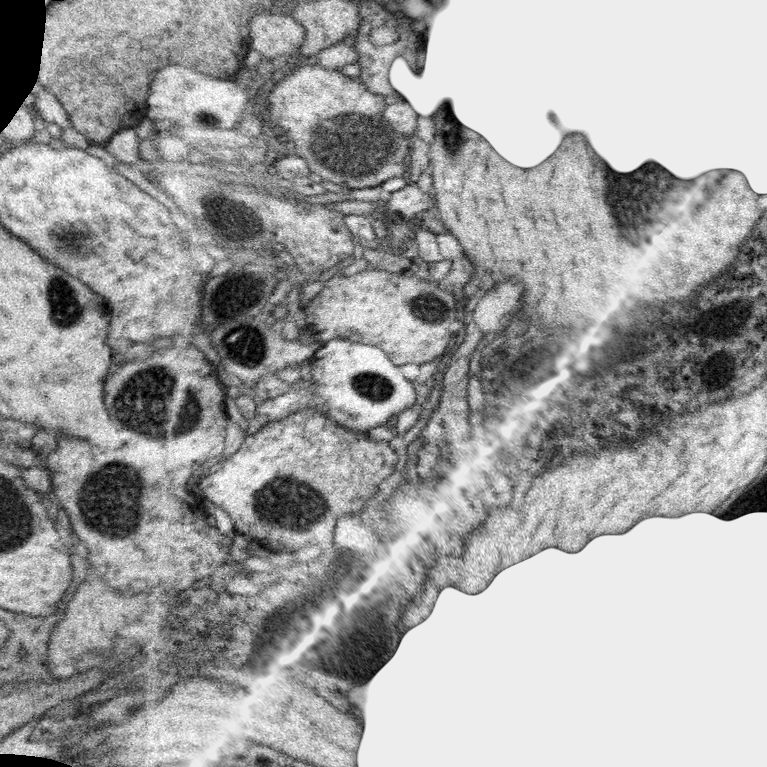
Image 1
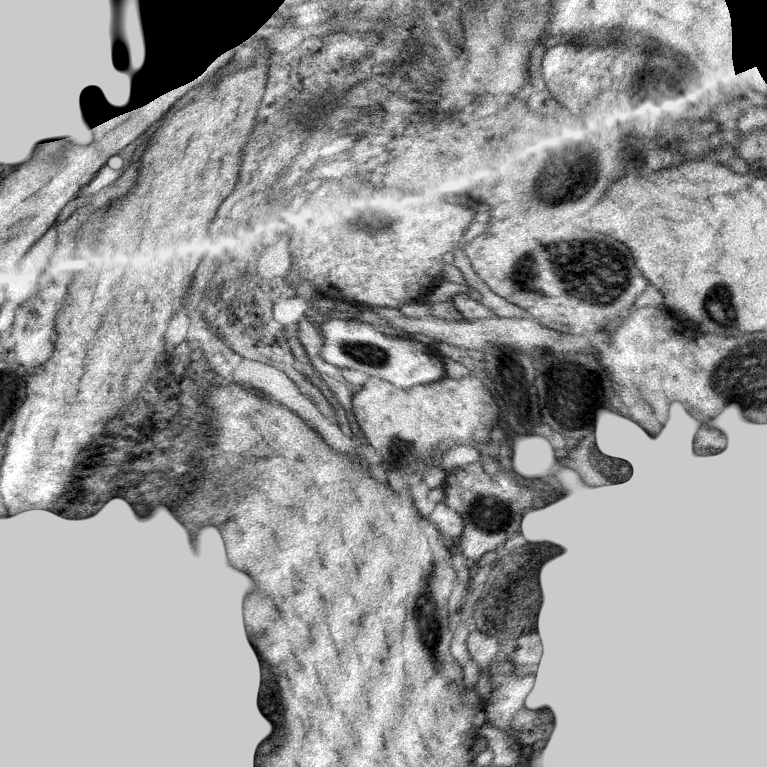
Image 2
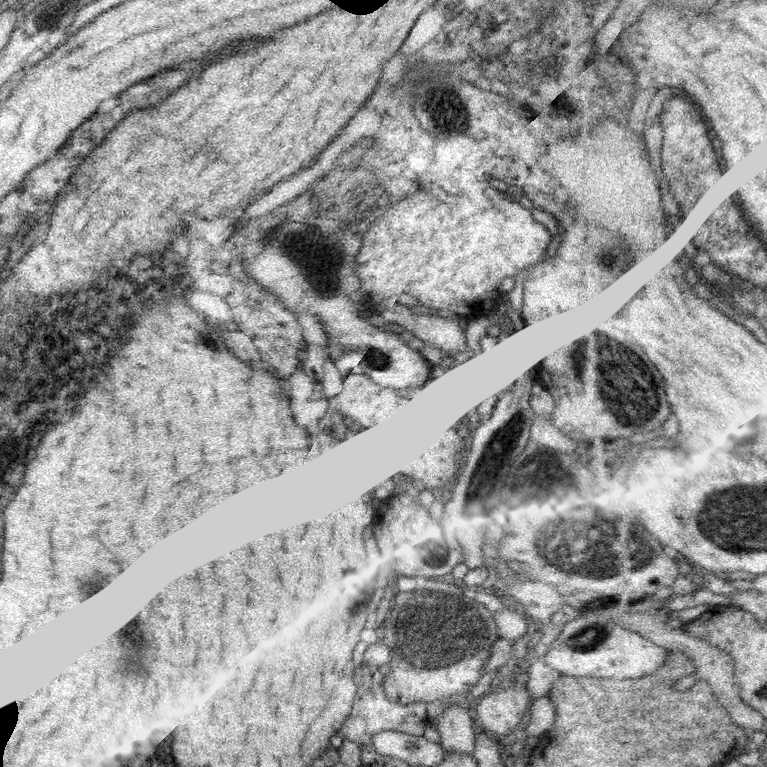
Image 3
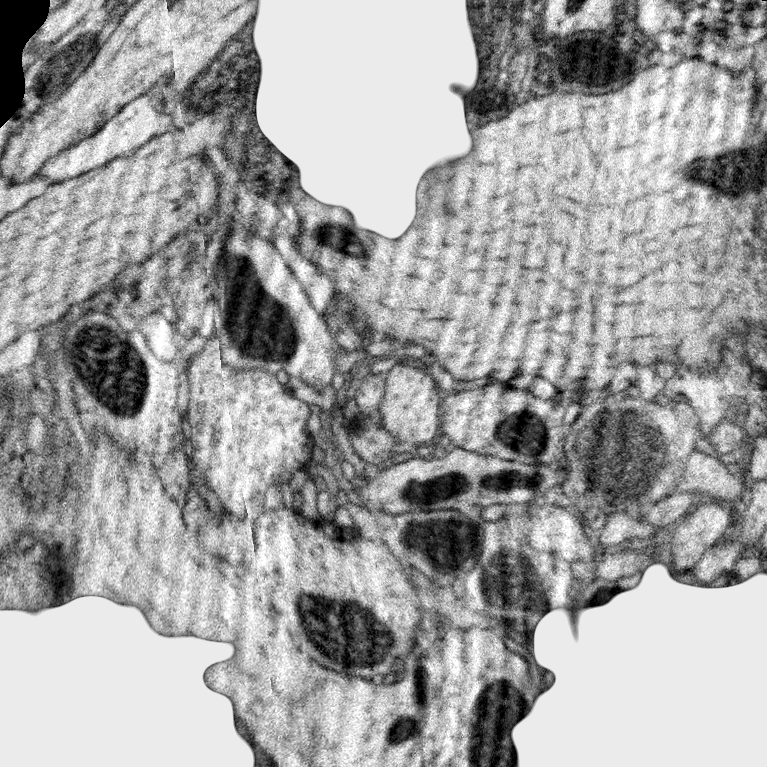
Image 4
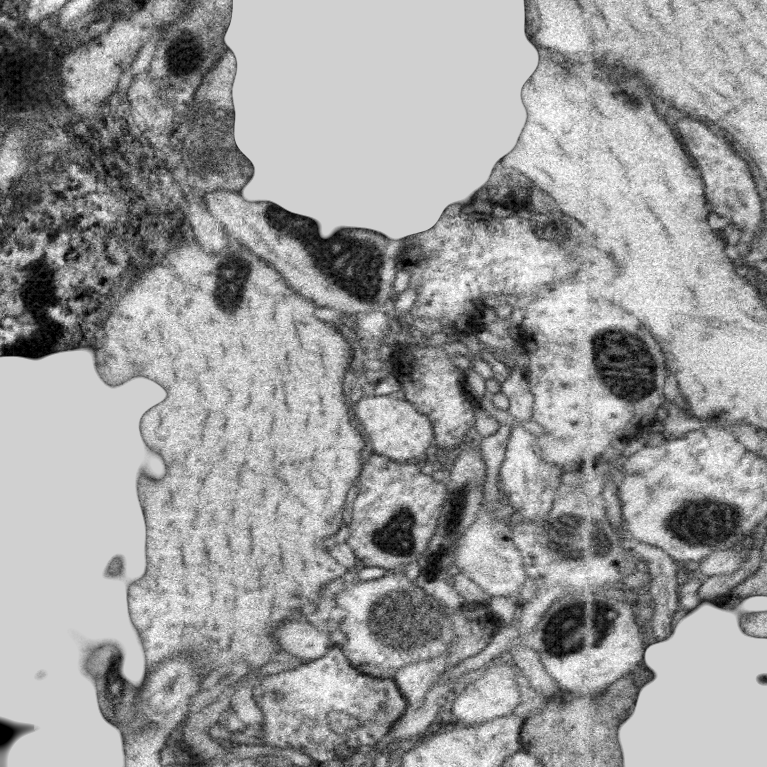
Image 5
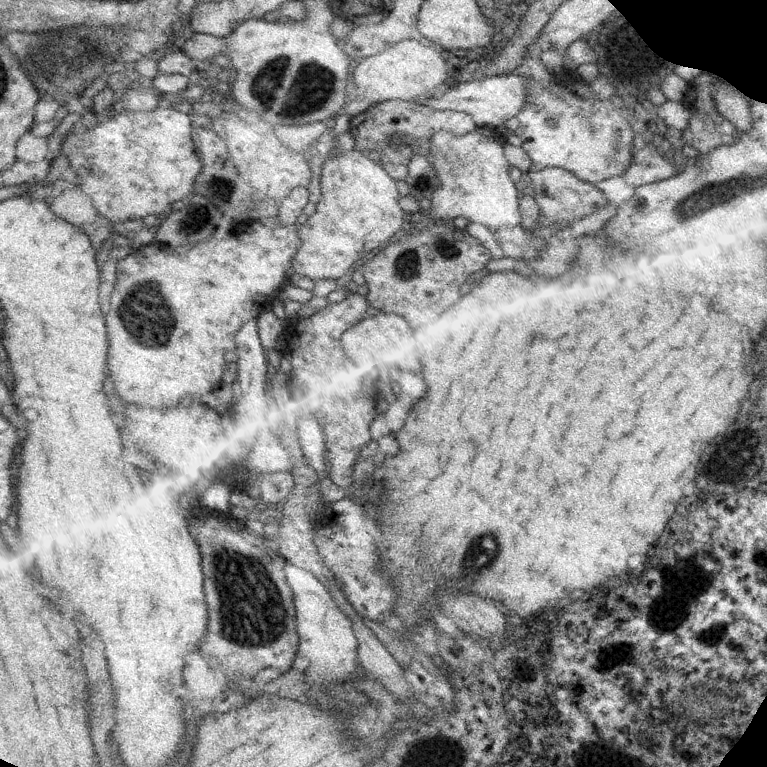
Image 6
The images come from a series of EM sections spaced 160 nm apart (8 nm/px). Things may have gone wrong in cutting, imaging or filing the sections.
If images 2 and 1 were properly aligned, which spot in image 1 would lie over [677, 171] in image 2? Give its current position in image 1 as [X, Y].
[32, 441]

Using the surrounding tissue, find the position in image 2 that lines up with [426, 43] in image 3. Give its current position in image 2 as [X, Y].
[284, 74]

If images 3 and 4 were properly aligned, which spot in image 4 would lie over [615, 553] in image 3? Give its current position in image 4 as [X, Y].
[528, 608]

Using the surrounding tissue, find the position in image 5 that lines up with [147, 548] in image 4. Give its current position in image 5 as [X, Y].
[595, 183]

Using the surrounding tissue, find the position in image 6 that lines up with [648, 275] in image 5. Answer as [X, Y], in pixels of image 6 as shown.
[90, 380]

